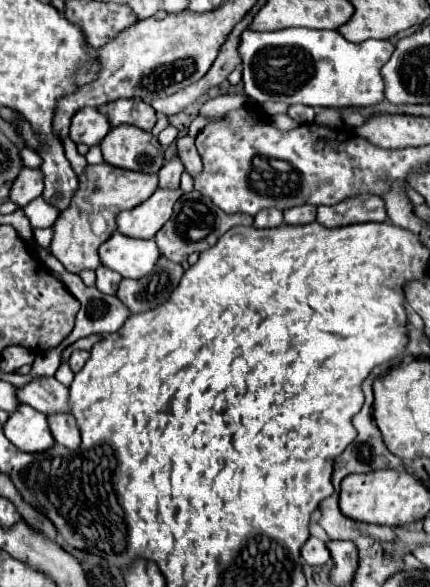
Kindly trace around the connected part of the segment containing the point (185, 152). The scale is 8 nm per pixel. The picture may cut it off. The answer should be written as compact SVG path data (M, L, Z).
M186 135L186 137L180 137L178 141L178 157L180 161L184 161L184 167L190 175L196 175L202 171L202 161L200 161L200 155L198 155L198 149L196 149L196 143L194 143L194 137Z

